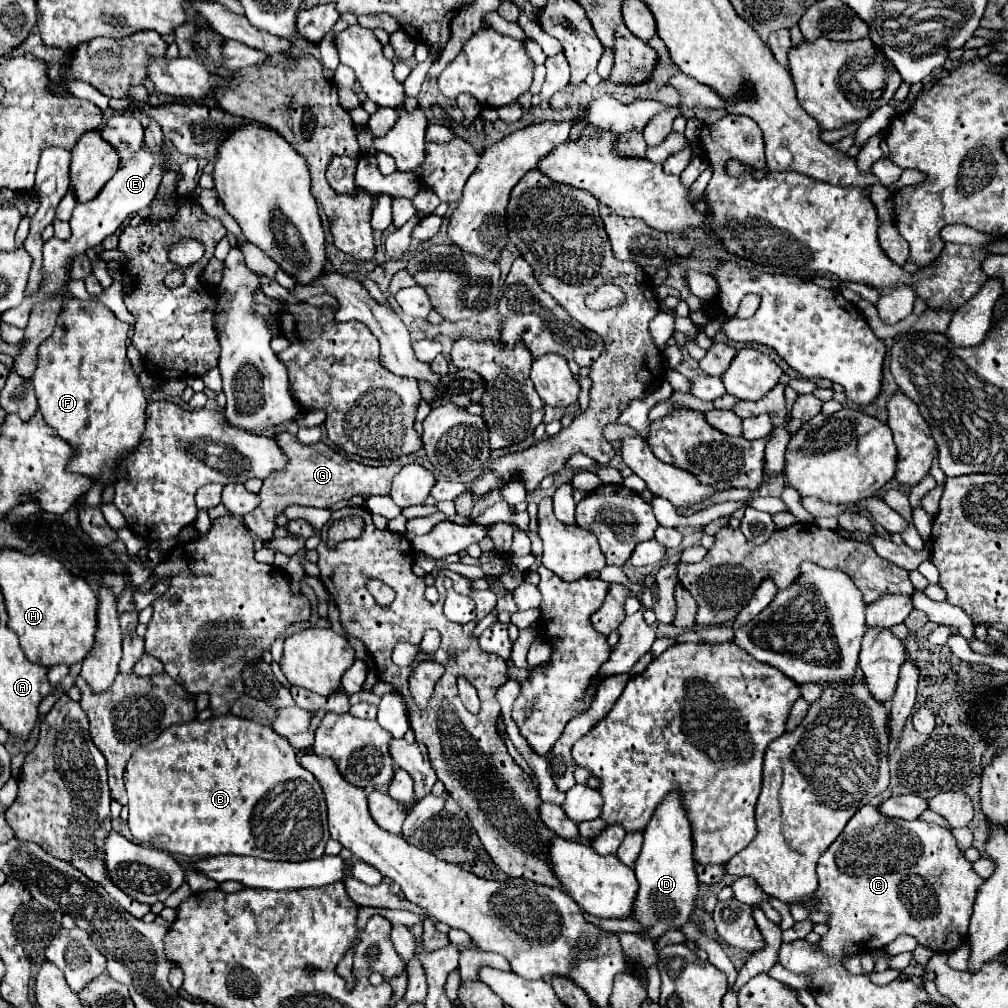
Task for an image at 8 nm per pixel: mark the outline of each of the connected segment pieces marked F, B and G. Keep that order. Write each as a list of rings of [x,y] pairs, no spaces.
[[[70,298],[70,300],[66,302],[62,314],[58,316],[58,322],[56,322],[56,328],[54,328],[52,336],[40,342],[40,346],[38,346],[38,366],[36,366],[36,370],[32,372],[32,376],[30,376],[30,380],[32,380],[34,388],[36,388],[38,410],[40,410],[42,418],[44,418],[44,422],[46,422],[48,426],[52,426],[52,428],[54,428],[54,430],[56,430],[56,432],[76,450],[76,454],[74,454],[74,458],[70,458],[66,470],[68,470],[68,472],[74,472],[74,474],[88,476],[88,478],[92,480],[92,484],[98,484],[98,482],[100,482],[102,486],[110,486],[110,484],[118,482],[120,466],[122,466],[124,458],[126,458],[128,454],[132,454],[132,452],[138,448],[140,436],[142,436],[144,424],[146,424],[144,412],[146,412],[146,404],[148,404],[148,402],[146,402],[144,390],[142,390],[140,384],[138,384],[138,376],[132,372],[132,366],[130,366],[130,362],[128,362],[128,358],[126,358],[128,330],[130,330],[130,326],[124,324],[124,322],[120,322],[120,320],[114,316],[114,312],[108,310],[104,304],[100,304],[100,302],[86,302],[86,300],[78,300],[78,298]]]
[[[232,714],[214,716],[206,722],[190,722],[190,724],[174,724],[166,728],[154,742],[138,748],[132,752],[126,770],[124,770],[124,782],[128,790],[128,828],[132,836],[146,846],[170,852],[170,854],[182,854],[182,856],[196,856],[196,858],[208,858],[208,856],[220,856],[220,854],[236,854],[236,856],[254,856],[264,860],[286,860],[286,862],[302,862],[312,858],[324,856],[324,846],[330,838],[328,826],[326,826],[326,802],[322,788],[314,774],[300,768],[296,762],[296,752],[290,746],[286,738],[276,734],[270,726],[262,726],[258,722],[238,718]]]
[[[280,432],[274,436],[276,444],[282,448],[282,452],[288,456],[288,464],[280,472],[272,472],[264,478],[264,484],[260,488],[260,506],[244,516],[246,528],[258,536],[260,540],[268,542],[272,538],[272,532],[276,528],[276,516],[284,512],[288,504],[300,504],[300,506],[314,506],[314,508],[330,508],[336,502],[350,500],[354,494],[360,494],[364,498],[390,494],[390,484],[394,474],[398,474],[400,466],[364,466],[360,462],[354,462],[340,454],[338,450],[332,450],[324,442],[316,444],[302,444],[296,436],[290,432]]]

